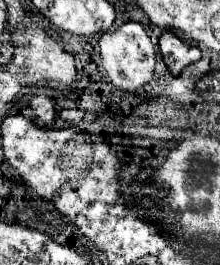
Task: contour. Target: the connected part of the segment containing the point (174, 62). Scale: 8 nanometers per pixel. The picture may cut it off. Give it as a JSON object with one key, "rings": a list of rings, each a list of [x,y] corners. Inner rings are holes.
{"rings":[[[164,32],[160,36],[160,52],[164,56],[164,64],[170,68],[174,76],[178,76],[186,66],[200,60],[200,48],[188,46],[180,38],[176,38],[172,32]]]}

